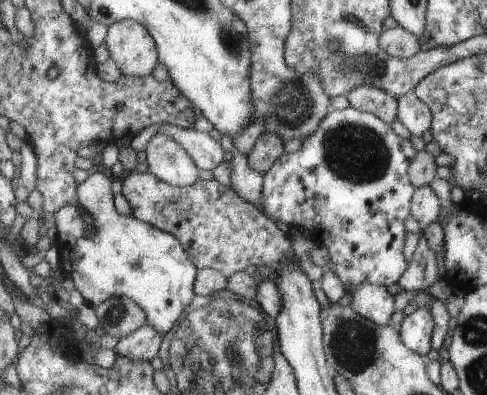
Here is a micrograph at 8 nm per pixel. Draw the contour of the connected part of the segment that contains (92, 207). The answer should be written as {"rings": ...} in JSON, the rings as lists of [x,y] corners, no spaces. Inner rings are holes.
{"rings":[[[92,170],[87,179],[77,187],[77,203],[65,205],[55,213],[58,229],[55,243],[59,250],[59,267],[62,278],[70,277],[75,288],[81,292],[82,297],[91,305],[99,305],[111,297],[129,297],[147,311],[148,323],[157,331],[169,333],[171,327],[179,321],[179,315],[187,309],[187,305],[195,300],[195,281],[199,268],[191,261],[183,244],[175,235],[163,231],[150,223],[141,221],[135,216],[120,215],[115,209],[115,197],[111,191],[114,176],[107,177],[105,173]],[[83,217],[93,219],[93,235],[87,235],[87,221]]]}

